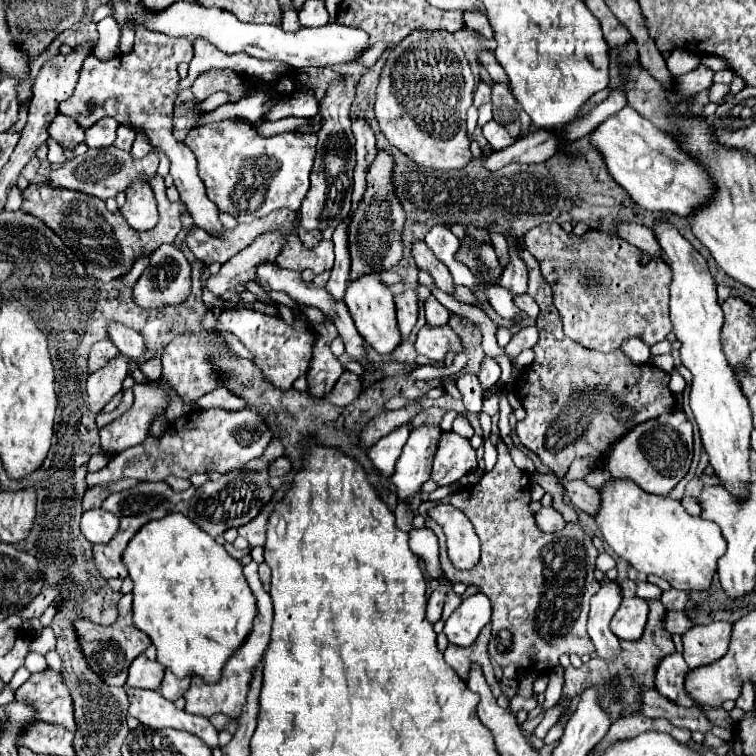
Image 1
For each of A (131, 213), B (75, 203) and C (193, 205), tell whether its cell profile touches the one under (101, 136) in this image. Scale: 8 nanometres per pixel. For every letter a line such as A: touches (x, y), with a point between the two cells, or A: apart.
A: apart
B: apart
C: touches (102, 118)

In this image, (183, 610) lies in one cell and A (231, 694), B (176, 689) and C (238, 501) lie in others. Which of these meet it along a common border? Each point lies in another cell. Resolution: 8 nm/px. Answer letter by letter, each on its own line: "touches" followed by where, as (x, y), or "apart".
A: touches (243, 641)
B: touches (177, 676)
C: touches (157, 519)

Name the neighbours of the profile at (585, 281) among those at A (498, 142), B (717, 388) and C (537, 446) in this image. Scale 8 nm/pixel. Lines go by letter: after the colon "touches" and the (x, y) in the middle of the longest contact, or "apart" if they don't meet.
A: apart
B: touches (668, 292)
C: touches (556, 308)

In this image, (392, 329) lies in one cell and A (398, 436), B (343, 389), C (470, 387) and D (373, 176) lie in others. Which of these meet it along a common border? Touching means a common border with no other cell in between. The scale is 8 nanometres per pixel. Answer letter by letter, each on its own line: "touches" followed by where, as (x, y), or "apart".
A: apart
B: apart
C: apart
D: touches (362, 276)

